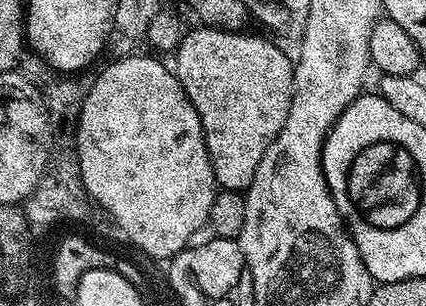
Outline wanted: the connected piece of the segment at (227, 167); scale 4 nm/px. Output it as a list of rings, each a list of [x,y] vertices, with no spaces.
[[[204,25],[198,28],[190,35],[188,32],[177,47],[175,74],[191,105],[195,105],[195,113],[199,113],[218,188],[244,193],[255,177],[255,169],[259,169],[259,161],[263,161],[263,153],[267,153],[267,145],[279,137],[279,129],[283,129],[283,121],[287,121],[293,96],[294,60],[290,56],[288,59],[271,40],[261,35],[245,35],[244,30],[220,31],[217,27]]]

